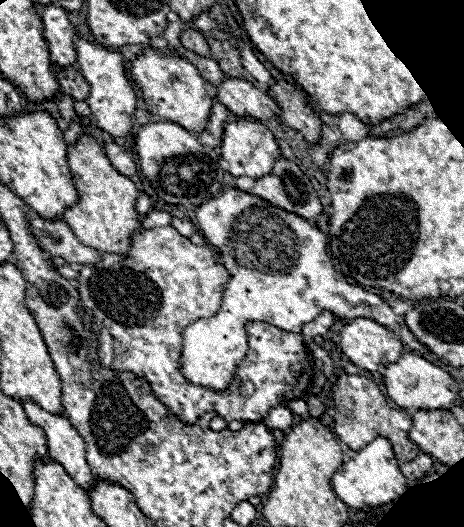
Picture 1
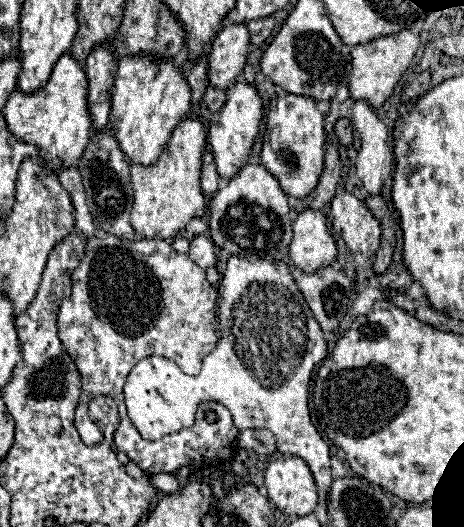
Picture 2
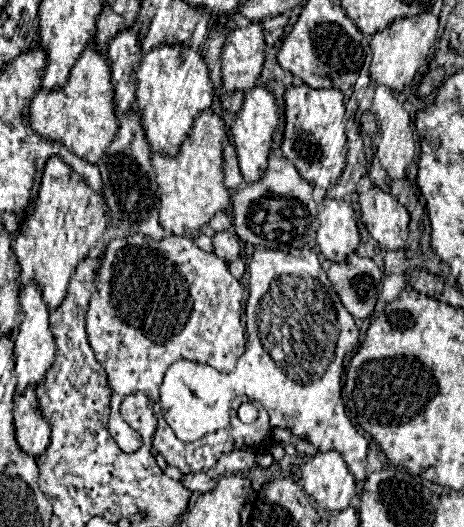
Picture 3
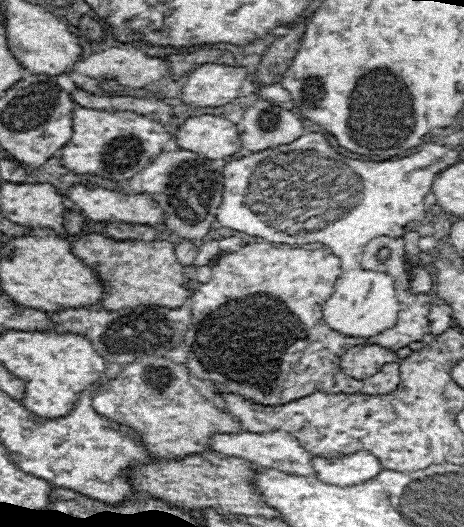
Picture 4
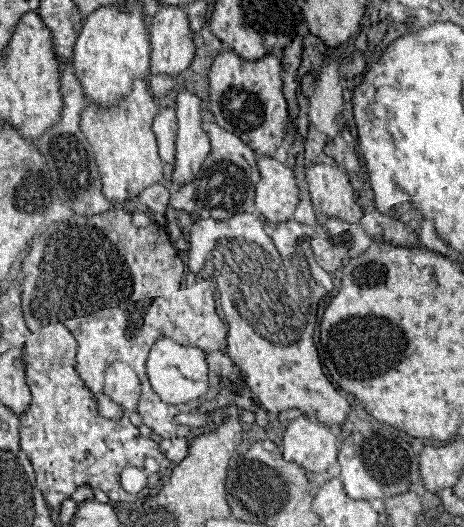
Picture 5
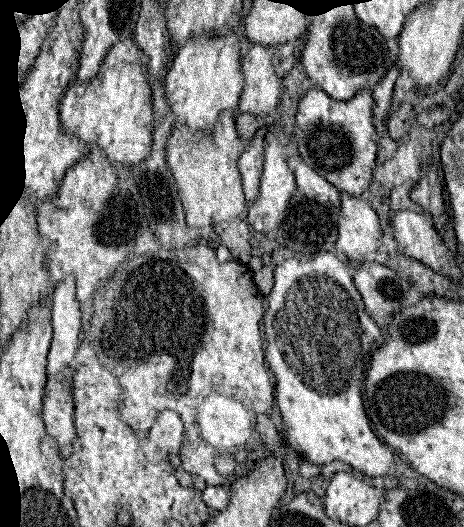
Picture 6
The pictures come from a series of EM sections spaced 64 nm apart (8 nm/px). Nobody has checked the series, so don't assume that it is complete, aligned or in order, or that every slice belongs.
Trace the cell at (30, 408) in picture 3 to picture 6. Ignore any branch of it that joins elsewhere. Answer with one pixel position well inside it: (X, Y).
(59, 412)

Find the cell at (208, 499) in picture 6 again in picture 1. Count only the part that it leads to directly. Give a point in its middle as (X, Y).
(280, 418)

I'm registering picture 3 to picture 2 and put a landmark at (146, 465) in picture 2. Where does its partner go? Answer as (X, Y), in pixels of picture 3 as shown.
(185, 465)

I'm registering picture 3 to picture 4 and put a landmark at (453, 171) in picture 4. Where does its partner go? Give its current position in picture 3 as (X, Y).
(340, 471)

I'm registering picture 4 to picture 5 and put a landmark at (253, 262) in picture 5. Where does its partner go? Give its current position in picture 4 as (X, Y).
(269, 175)

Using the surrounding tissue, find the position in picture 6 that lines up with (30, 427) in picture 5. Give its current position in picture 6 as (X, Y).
(75, 470)

